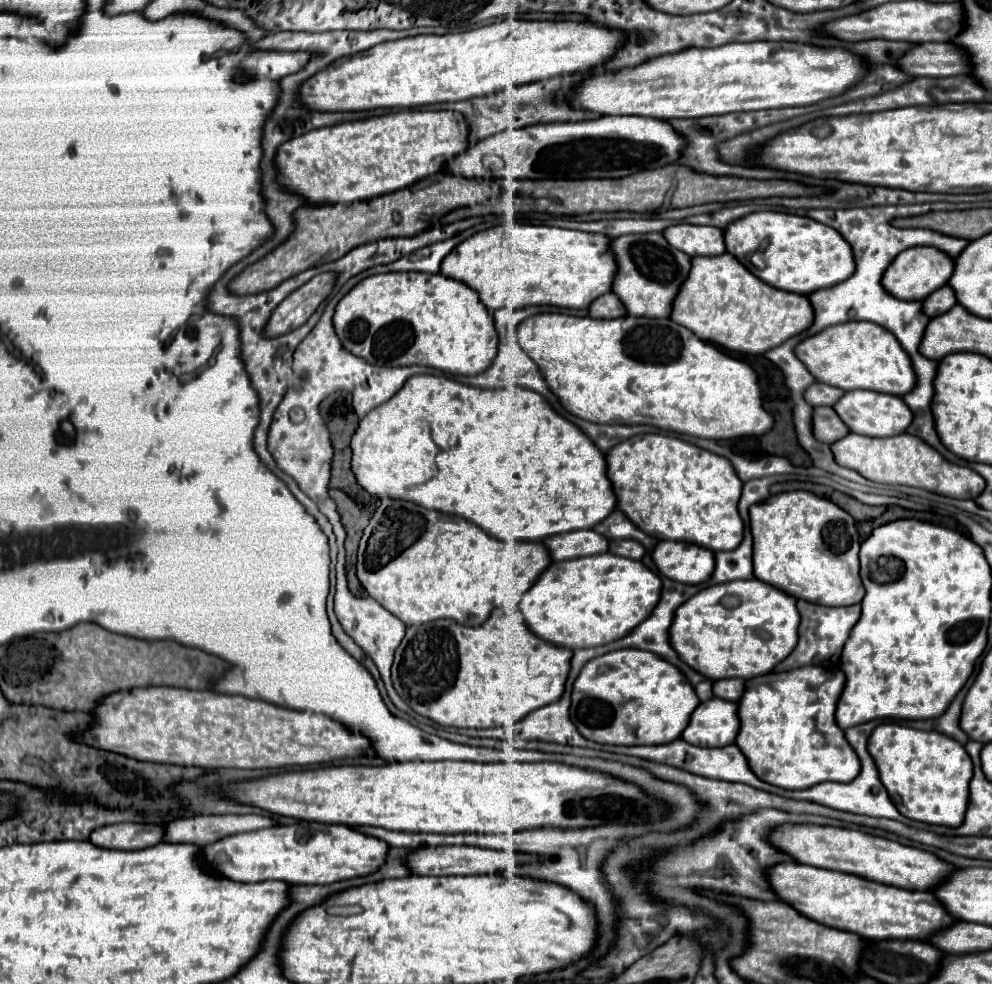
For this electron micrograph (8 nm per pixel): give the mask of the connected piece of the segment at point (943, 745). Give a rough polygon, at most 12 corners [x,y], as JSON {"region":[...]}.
{"region":[[882,723],[868,737],[904,817],[964,821],[972,761],[936,731]]}

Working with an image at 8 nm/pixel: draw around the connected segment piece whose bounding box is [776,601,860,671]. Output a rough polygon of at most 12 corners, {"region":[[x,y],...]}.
{"region":[[798,601],[796,649],[776,671],[836,669],[860,605]]}

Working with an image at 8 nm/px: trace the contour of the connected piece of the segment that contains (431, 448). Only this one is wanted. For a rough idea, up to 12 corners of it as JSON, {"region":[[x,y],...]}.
{"region":[[414,375],[352,473],[502,541],[592,529],[604,453],[522,387]]}

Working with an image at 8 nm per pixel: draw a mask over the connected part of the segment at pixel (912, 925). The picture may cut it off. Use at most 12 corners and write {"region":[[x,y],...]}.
{"region":[[770,865],[804,917],[862,939],[918,939],[954,919],[928,891]]}

